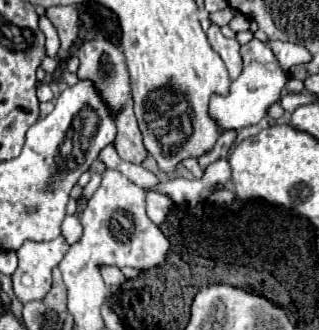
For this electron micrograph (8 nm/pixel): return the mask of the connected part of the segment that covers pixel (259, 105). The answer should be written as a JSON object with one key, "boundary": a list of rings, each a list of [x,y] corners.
{"boundary":[[[253,38],[249,44],[241,46],[243,70],[237,80],[231,82],[227,96],[211,96],[209,98],[209,116],[217,122],[219,130],[241,130],[245,126],[257,124],[269,110],[271,104],[279,102],[281,90],[287,82],[287,74],[281,70],[275,54],[263,42]]]}

